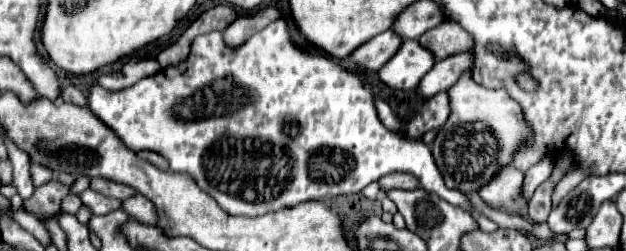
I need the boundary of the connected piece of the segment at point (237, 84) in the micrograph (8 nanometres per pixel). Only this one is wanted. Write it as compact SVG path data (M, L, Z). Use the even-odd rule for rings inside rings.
M282 18L276 20L276 22L272 22L264 30L256 32L240 48L228 48L224 44L224 40L222 40L222 32L202 34L202 36L198 36L194 40L190 58L186 58L182 64L170 66L166 70L160 70L158 74L148 76L148 78L136 82L134 86L130 86L126 90L108 92L100 84L94 84L90 88L90 92L88 92L88 108L120 138L120 142L124 142L126 148L130 148L134 152L154 150L154 152L162 154L170 162L170 170L172 172L186 172L186 174L190 174L196 180L196 184L200 186L200 190L204 190L206 194L210 194L220 204L222 210L226 210L228 214L234 214L234 216L262 216L262 214L268 214L268 212L278 212L282 208L296 206L296 204L306 202L306 200L324 200L324 198L330 198L330 196L354 194L354 192L360 192L370 182L376 182L378 178L382 178L388 172L408 172L414 178L418 178L418 182L420 182L420 186L424 190L428 190L432 194L438 194L440 198L444 198L452 206L460 206L462 210L468 210L468 212L474 212L476 210L476 206L470 202L470 196L468 194L464 194L460 190L446 188L440 170L436 170L432 152L430 152L430 148L424 142L420 142L420 140L406 140L404 136L394 134L394 132L390 132L388 128L382 126L382 122L380 122L380 118L376 114L372 90L358 76L350 74L348 70L344 70L338 62L330 60L328 56L314 56L314 54L306 54L300 48L296 48L290 42L286 20L282 20ZM280 150L282 150L282 182L274 182L274 176L268 170L276 168L274 162L276 162L276 156L280 154Z

